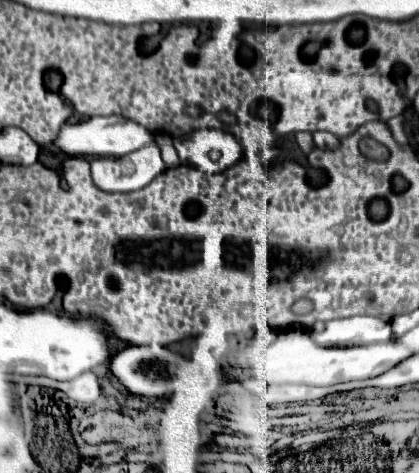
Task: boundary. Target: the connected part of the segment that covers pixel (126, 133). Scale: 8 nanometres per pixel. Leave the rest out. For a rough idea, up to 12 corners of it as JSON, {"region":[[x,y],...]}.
{"region":[[122,116],[64,124],[66,156],[126,156],[152,134]]}

